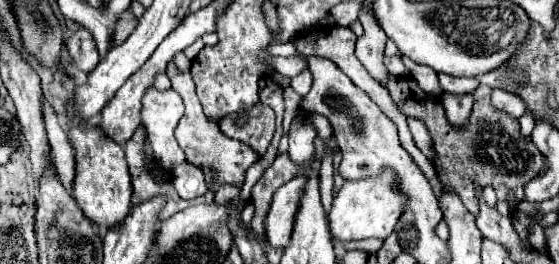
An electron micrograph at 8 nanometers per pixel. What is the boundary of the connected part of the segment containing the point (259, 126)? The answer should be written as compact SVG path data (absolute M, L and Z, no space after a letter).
M258 104L258 108L251 108L250 110L251 113L245 112L248 115L248 122L244 127L238 127L235 124L236 118L240 114L225 116L218 125L226 136L252 146L252 149L262 156L269 147L275 133L275 114L265 104Z

